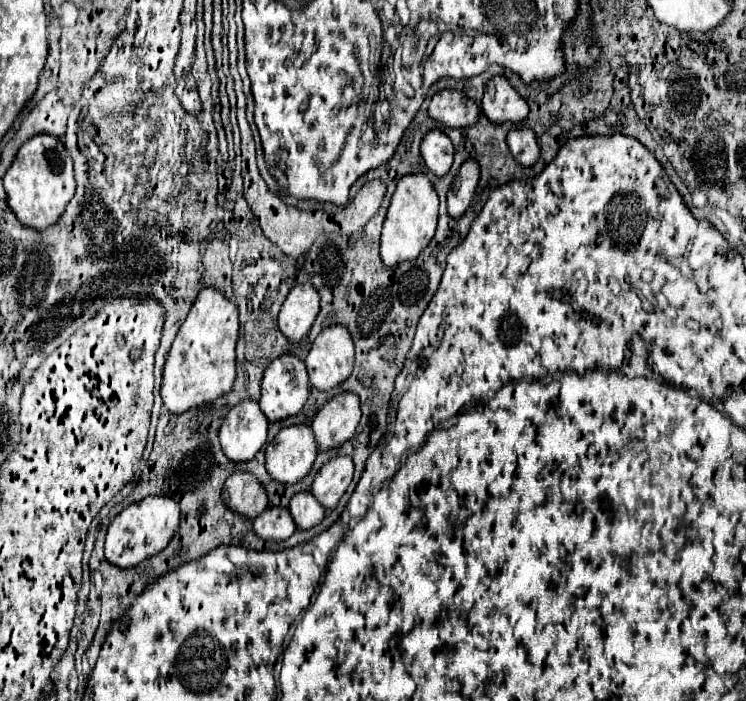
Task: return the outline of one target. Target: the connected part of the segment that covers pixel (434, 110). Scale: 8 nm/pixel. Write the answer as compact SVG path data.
M439 90L429 102L429 116L451 128L463 128L477 122L479 106L457 90Z

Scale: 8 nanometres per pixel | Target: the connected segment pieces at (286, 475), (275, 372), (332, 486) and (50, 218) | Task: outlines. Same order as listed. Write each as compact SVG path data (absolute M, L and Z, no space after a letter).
M287 426L267 446L265 468L281 484L305 478L317 456L317 442L309 426Z
M283 354L267 368L261 382L261 410L269 422L297 414L309 398L309 378L305 362L297 356Z
M335 456L317 472L311 492L327 508L335 508L353 478L353 460L349 456Z
M51 134L33 136L19 148L11 168L3 178L3 184L7 192L7 204L13 210L13 214L27 228L35 230L45 230L57 224L77 188L73 160L67 154L61 140Z

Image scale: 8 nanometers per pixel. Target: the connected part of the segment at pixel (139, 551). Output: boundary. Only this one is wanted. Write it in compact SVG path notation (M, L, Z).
M147 496L127 506L109 524L107 538L105 538L105 558L119 568L137 566L145 558L161 552L169 544L177 528L179 528L179 504L173 498Z

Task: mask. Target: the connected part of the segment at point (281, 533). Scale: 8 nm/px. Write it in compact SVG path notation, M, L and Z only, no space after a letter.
M269 506L253 520L253 528L259 538L267 542L279 542L287 540L295 530L295 520L291 518L291 512L281 506Z

